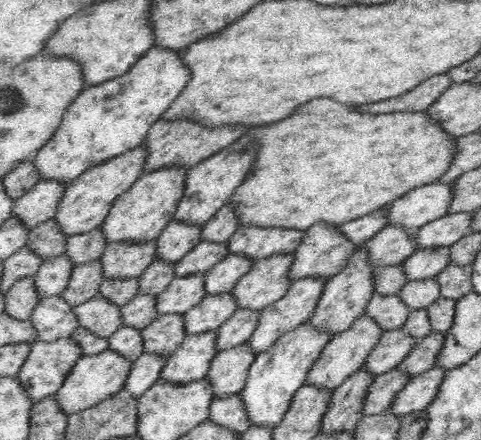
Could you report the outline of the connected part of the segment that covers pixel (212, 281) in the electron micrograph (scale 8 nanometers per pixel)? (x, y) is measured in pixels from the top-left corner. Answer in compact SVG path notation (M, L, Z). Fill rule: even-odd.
M228 254L212 269L206 272L204 281L206 295L225 294L232 291L240 279L251 267L253 261L244 254Z

